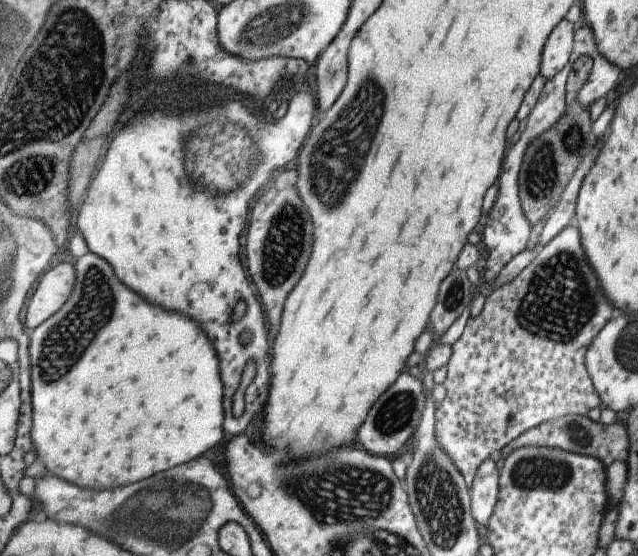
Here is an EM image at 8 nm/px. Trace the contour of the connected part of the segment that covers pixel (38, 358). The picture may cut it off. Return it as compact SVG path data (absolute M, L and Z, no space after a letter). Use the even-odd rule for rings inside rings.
M89 252L78 258L76 267L76 283L70 299L62 305L62 309L52 315L48 321L38 325L38 329L30 335L30 363L32 363L32 427L30 437L36 448L37 457L44 463L48 473L62 477L62 481L76 483L80 487L90 489L106 489L106 487L120 487L128 483L136 483L140 479L152 477L154 473L172 469L176 465L182 465L186 461L192 461L200 455L204 455L208 449L216 447L224 439L224 407L222 407L222 395L224 385L220 379L220 361L216 355L216 349L204 329L190 317L184 317L178 311L168 311L156 305L150 305L146 299L142 299L132 289L124 287L120 279L116 277L114 269L98 257Z

